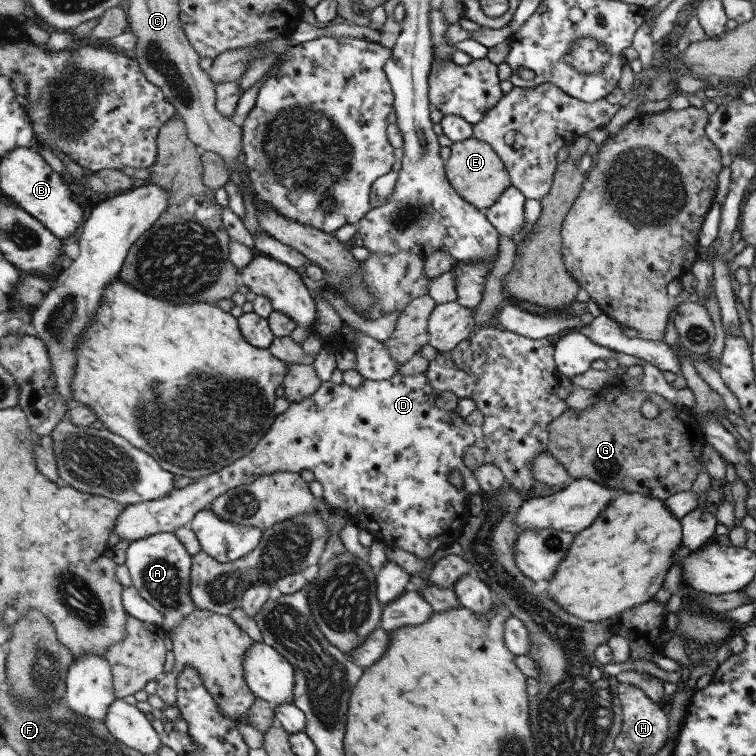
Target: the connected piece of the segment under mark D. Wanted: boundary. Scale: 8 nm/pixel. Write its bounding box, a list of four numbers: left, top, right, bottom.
[113,373,482,560]

